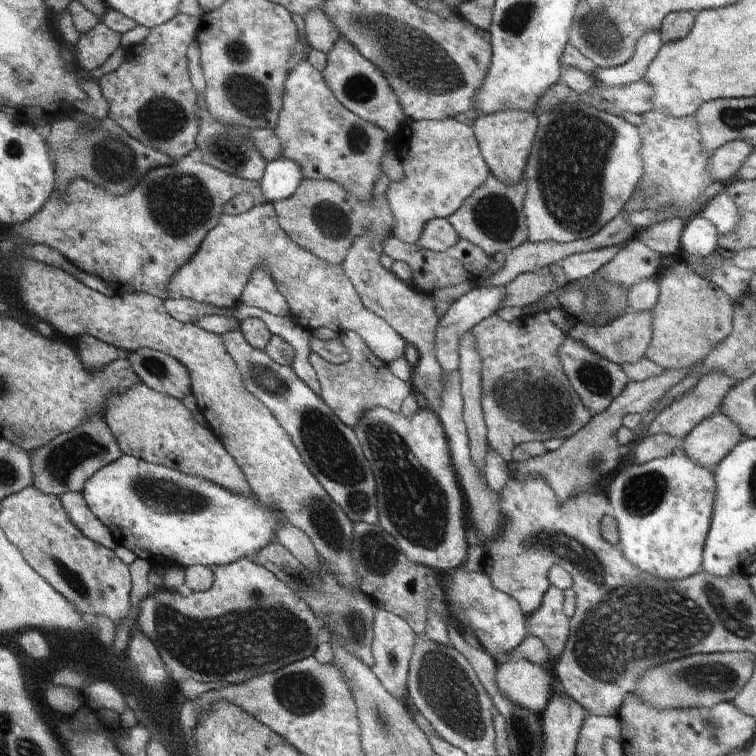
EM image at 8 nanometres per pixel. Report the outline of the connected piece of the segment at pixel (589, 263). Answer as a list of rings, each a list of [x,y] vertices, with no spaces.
[[[624,241],[606,248],[568,255],[558,263],[564,268],[568,282],[574,283],[578,279],[594,275],[598,269],[609,263],[617,255],[617,252],[627,245],[627,242]]]

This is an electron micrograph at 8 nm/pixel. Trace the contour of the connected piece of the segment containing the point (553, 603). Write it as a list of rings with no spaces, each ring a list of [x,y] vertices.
[[[552,585],[544,594],[541,607],[524,614],[529,634],[544,643],[554,663],[564,652],[571,629],[570,618],[563,610],[564,603],[564,591]]]

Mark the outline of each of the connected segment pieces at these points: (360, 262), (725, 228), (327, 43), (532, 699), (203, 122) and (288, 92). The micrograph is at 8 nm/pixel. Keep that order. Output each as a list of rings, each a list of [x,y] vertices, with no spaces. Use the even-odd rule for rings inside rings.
[[[366,233],[358,237],[350,247],[344,262],[341,264],[342,270],[350,279],[350,282],[357,290],[362,304],[390,326],[419,352],[417,364],[413,367],[413,377],[410,382],[413,391],[424,394],[428,407],[437,416],[441,397],[441,374],[443,368],[438,364],[433,348],[435,345],[435,330],[439,321],[436,316],[436,303],[433,296],[422,293],[411,283],[403,280],[390,270],[386,270],[381,265],[379,258],[383,252],[383,242],[376,235]]]
[[[717,194],[704,202],[700,214],[709,220],[717,230],[719,237],[726,234],[737,235],[736,226],[741,219],[738,207],[725,194]]]
[[[322,6],[307,12],[303,20],[308,46],[324,54],[330,52],[340,36],[331,20],[325,15]]]
[[[527,660],[498,661],[495,681],[502,696],[537,715],[552,697],[552,672]]]
[[[202,93],[197,94],[197,105],[199,106],[199,131],[196,144],[202,153],[201,162],[228,174],[259,182],[268,162],[263,159],[260,151],[251,141],[249,137],[251,130],[242,125],[223,125],[215,121],[205,105],[205,95]]]
[[[307,60],[289,72],[282,98],[274,128],[283,142],[282,157],[298,163],[304,179],[337,182],[352,197],[369,201],[374,183],[383,173],[381,160],[388,145],[387,132],[344,108],[326,86],[321,72]]]

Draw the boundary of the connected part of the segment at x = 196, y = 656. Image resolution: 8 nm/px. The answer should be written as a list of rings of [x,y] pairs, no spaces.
[[[242,557],[225,565],[212,565],[212,588],[201,593],[155,590],[138,601],[136,628],[156,645],[174,680],[243,683],[246,679],[268,674],[312,657],[322,631],[322,622],[310,607],[271,570]]]

